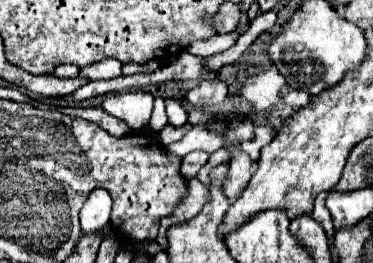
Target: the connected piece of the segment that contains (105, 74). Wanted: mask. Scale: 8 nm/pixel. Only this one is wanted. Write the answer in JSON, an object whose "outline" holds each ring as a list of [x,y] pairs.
{"outline":[[[103,58],[87,68],[81,68],[81,76],[89,76],[89,80],[109,80],[115,78],[115,66],[121,66],[115,58]]]}

